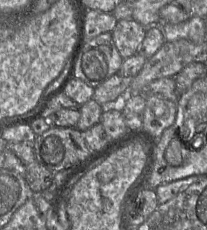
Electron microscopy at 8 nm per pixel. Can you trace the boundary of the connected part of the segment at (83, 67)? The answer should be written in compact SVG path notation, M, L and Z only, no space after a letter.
M111 32L102 33L86 41L76 62L74 77L96 88L119 72L123 60Z

